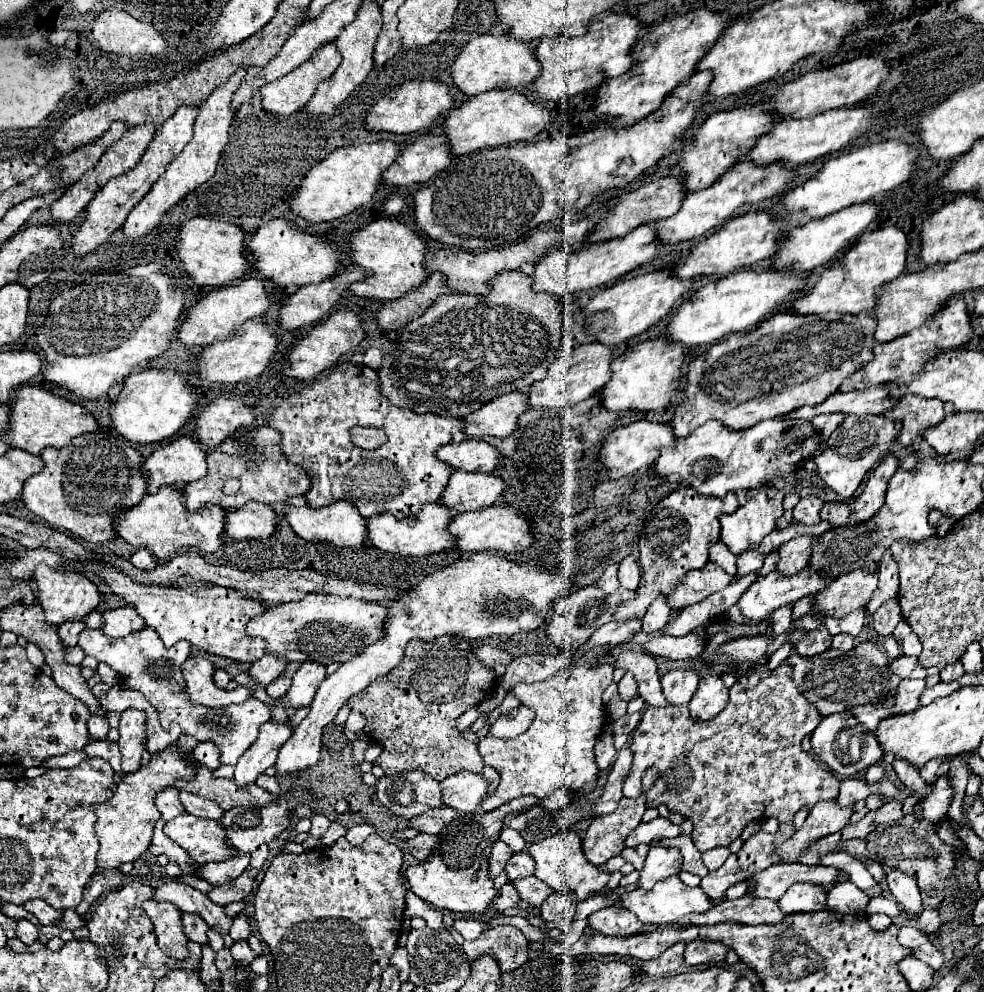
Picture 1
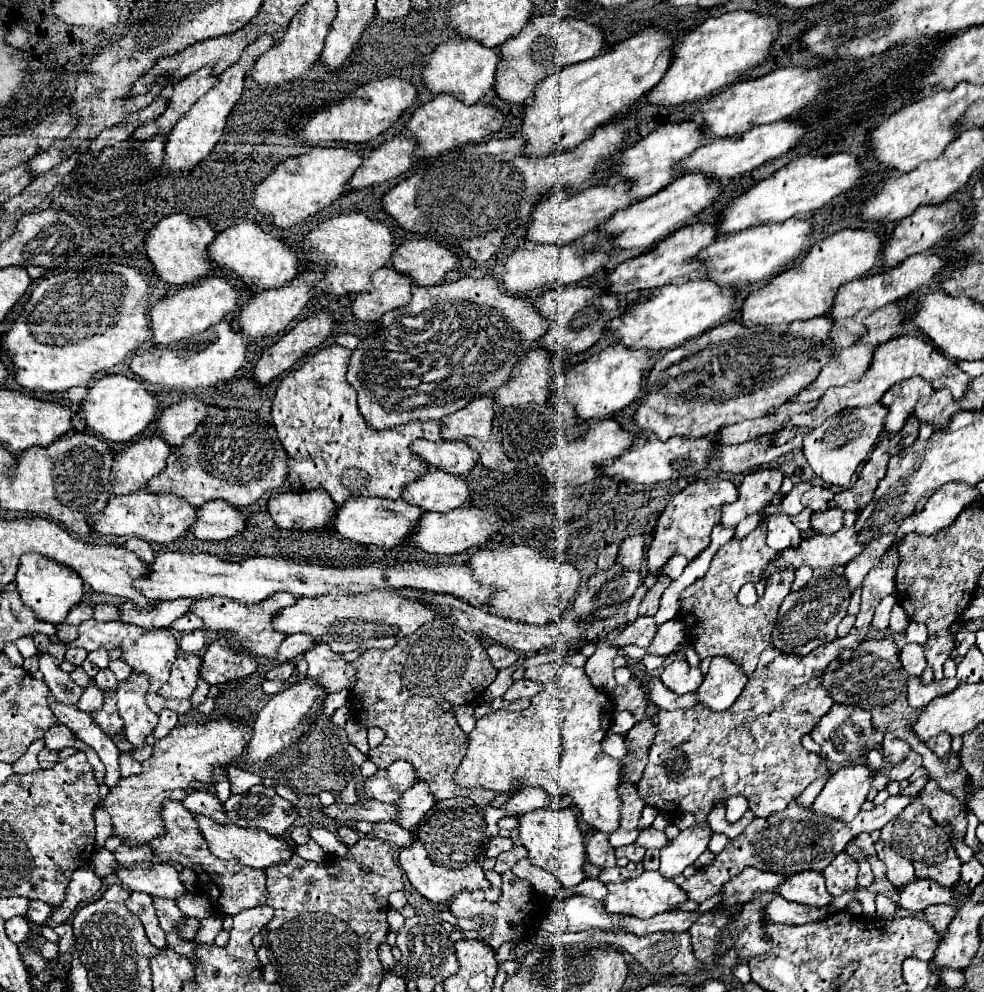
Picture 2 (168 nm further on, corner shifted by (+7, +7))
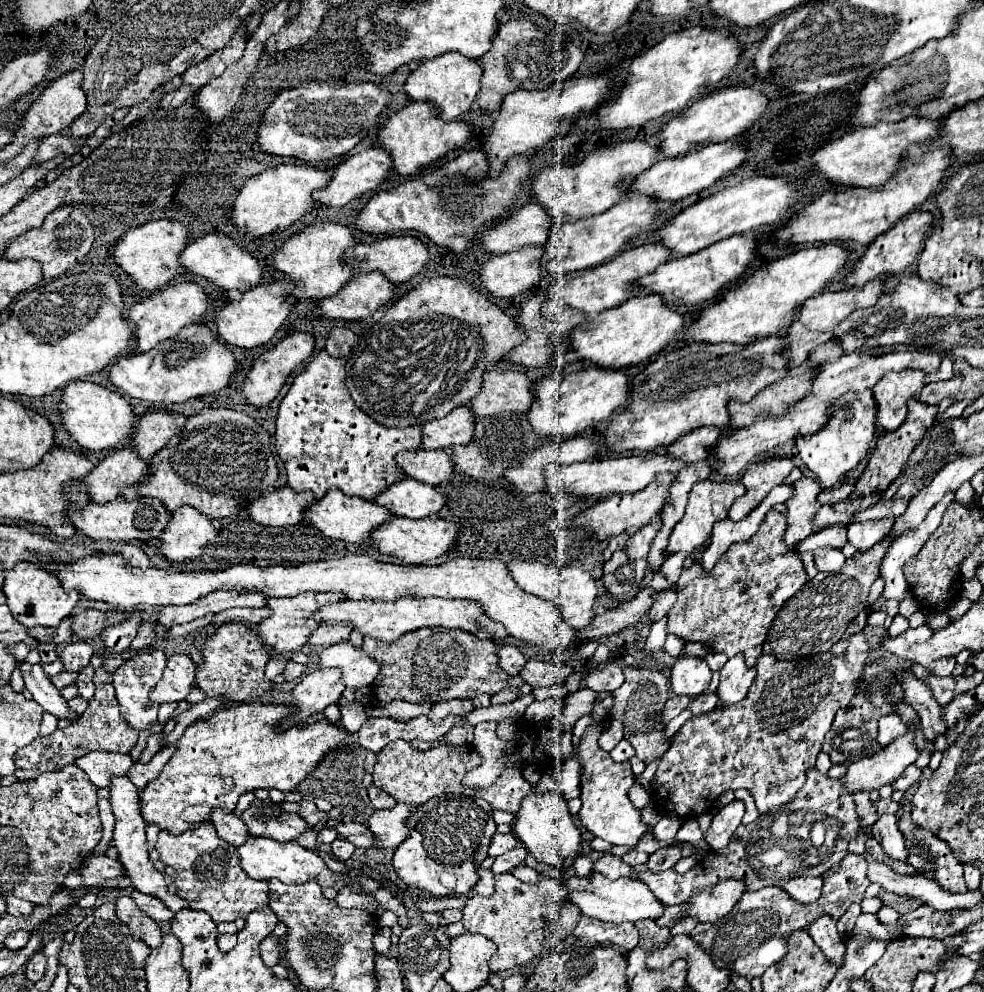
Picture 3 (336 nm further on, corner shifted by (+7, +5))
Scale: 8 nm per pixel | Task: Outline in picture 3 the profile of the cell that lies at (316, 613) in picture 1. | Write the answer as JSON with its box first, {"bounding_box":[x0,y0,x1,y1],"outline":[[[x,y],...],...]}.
{"bounding_box":[315,597,509,643],"outline":[[[399,597],[393,601],[383,601],[383,599],[361,599],[361,601],[339,601],[321,607],[321,611],[315,615],[315,621],[333,621],[333,623],[353,623],[357,631],[363,637],[375,637],[387,643],[397,641],[403,633],[421,629],[421,627],[453,627],[453,629],[463,629],[469,631],[471,635],[479,639],[489,639],[493,643],[501,643],[503,639],[509,637],[507,629],[491,619],[479,603],[473,599],[441,599],[441,597]]]}

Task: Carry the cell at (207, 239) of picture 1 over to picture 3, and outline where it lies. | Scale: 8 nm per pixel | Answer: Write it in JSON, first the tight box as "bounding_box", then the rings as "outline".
{"bounding_box":[113,221,189,291],"outline":[[[151,221],[121,235],[113,247],[113,259],[137,283],[137,287],[145,291],[157,291],[185,271],[179,263],[179,253],[187,241],[189,231],[179,221]]]}

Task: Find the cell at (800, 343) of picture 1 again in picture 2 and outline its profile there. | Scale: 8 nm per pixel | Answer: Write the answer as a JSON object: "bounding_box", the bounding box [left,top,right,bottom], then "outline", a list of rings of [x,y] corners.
{"bounding_box":[633,315,839,441],"outline":[[[829,315],[787,325],[755,327],[727,321],[699,339],[667,351],[649,369],[643,381],[645,399],[633,419],[637,427],[667,441],[673,435],[715,437],[723,427],[761,417],[811,385],[819,369],[839,351],[831,341],[831,327]]]}

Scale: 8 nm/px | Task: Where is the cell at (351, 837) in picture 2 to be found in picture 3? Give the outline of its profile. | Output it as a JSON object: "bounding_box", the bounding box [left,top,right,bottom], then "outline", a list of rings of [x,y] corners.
{"bounding_box":[331,839,355,863],"outline":[[[335,839],[335,841],[331,843],[331,853],[333,853],[333,857],[335,857],[337,861],[341,861],[341,863],[347,863],[347,861],[351,859],[353,851],[355,851],[355,845],[349,843],[349,841],[345,841],[345,839]]]}

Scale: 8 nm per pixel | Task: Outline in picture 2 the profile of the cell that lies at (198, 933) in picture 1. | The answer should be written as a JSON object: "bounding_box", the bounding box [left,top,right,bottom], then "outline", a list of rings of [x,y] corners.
{"bounding_box":[153,897,187,933],"outline":[[[155,897],[153,903],[155,903],[155,909],[157,909],[159,925],[165,929],[165,933],[177,931],[179,921],[181,921],[181,919],[187,919],[187,917],[181,913],[181,909],[175,905],[173,899],[159,899],[159,897]]]}

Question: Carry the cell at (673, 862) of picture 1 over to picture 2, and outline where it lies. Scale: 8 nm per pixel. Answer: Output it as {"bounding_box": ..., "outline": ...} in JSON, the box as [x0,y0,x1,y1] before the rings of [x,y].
{"bounding_box":[659,825,713,879],"outline":[[[709,825],[689,827],[681,831],[675,839],[669,841],[669,845],[659,849],[661,865],[659,875],[663,879],[673,879],[683,873],[687,865],[693,865],[693,861],[707,849],[707,843],[711,839],[713,831]]]}

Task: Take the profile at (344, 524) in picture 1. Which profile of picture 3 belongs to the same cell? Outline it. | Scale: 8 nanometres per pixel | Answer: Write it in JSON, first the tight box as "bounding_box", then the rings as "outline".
{"bounding_box":[247,487,313,527],"outline":[[[281,487],[247,505],[247,513],[259,525],[289,527],[303,519],[303,509],[311,505],[313,499],[309,491],[295,493],[291,487]]]}

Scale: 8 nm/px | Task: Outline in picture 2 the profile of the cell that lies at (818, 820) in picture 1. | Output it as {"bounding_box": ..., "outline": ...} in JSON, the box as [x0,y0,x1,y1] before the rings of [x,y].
{"bounding_box":[809,765,873,821],"outline":[[[849,765],[839,769],[829,777],[809,809],[837,821],[851,821],[859,813],[871,789],[871,777],[873,773],[865,765]]]}

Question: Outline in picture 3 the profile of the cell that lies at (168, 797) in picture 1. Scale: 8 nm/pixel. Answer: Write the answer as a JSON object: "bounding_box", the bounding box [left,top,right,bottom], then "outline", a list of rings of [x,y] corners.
{"bounding_box":[155,821,268,923],"outline":[[[209,821],[201,823],[199,829],[195,831],[185,831],[177,836],[164,830],[160,831],[155,849],[161,853],[161,863],[165,863],[165,867],[175,869],[173,879],[175,879],[177,895],[183,897],[191,909],[207,911],[215,923],[235,921],[237,917],[247,917],[251,911],[268,906],[268,881],[255,881],[247,876],[247,873],[239,867],[239,853],[235,851],[235,847],[219,839],[219,835],[215,833],[215,827]]]}

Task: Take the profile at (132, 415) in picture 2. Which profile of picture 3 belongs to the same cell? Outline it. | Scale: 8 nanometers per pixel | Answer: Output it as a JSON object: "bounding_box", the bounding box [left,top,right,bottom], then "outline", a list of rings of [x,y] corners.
{"bounding_box":[61,381,135,451],"outline":[[[89,381],[69,383],[61,393],[61,403],[61,419],[65,431],[79,443],[79,447],[89,451],[103,451],[123,443],[135,425],[133,407],[125,401],[125,397]]]}

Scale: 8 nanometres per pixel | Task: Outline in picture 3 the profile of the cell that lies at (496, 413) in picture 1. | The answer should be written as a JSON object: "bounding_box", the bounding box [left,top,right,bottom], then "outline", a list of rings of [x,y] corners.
{"bounding_box":[421,405,475,449],"outline":[[[467,405],[457,407],[439,421],[429,421],[423,425],[421,449],[449,449],[455,445],[471,443],[471,433],[475,425],[475,415]]]}

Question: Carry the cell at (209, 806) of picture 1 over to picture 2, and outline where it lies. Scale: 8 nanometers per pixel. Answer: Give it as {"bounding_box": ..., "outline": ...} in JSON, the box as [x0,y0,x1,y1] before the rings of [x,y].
{"bounding_box":[181,791,227,823],"outline":[[[195,791],[195,793],[189,793],[181,803],[191,813],[199,813],[199,815],[211,817],[217,823],[227,823],[225,807],[223,807],[223,803],[215,795],[209,795],[205,791]]]}

